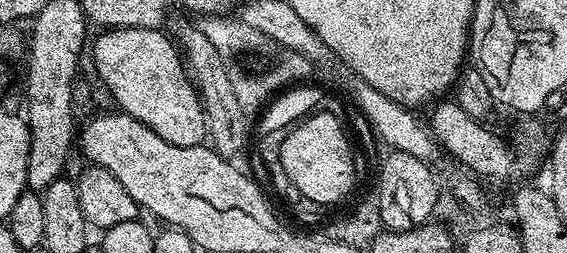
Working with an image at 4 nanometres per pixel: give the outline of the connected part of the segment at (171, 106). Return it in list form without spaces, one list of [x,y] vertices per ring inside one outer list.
[[[142,27],[106,28],[94,42],[93,69],[97,71],[104,84],[111,89],[117,102],[117,109],[130,114],[140,124],[152,128],[160,140],[168,140],[168,144],[177,146],[201,146],[207,141],[205,112],[194,84],[190,82],[183,55],[179,47],[169,37],[162,35],[161,29]]]

